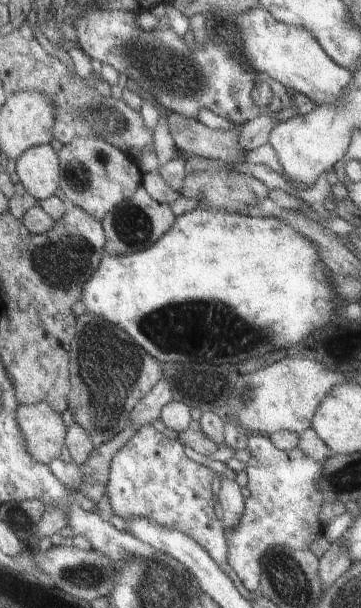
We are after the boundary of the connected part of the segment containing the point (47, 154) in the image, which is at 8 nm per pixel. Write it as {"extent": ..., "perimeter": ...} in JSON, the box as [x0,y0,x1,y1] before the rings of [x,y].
{"extent":[16,144,59,200],"perimeter":[[[50,144],[33,146],[16,161],[20,183],[31,196],[44,200],[59,188],[59,158]]]}

